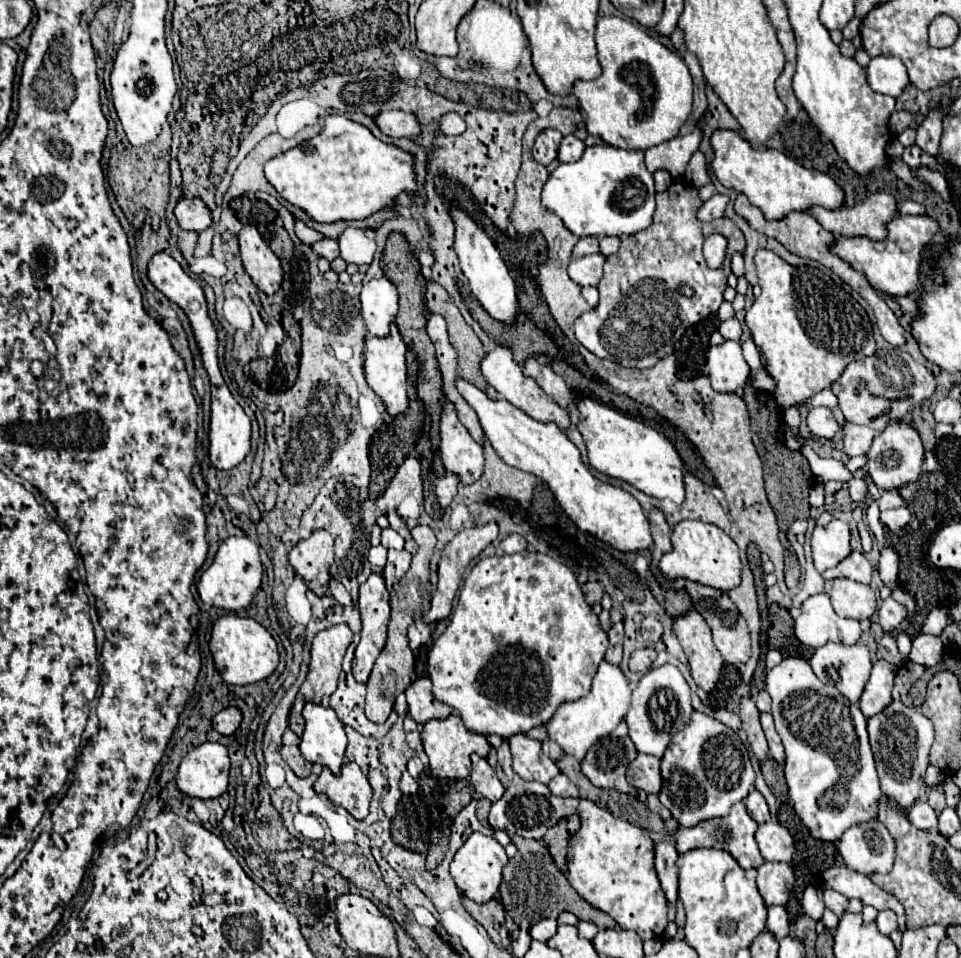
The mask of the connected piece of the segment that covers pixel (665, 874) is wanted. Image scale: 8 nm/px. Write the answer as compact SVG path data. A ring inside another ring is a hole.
M655 843L655 869L665 891L665 897L675 903L677 899L677 851L671 843Z

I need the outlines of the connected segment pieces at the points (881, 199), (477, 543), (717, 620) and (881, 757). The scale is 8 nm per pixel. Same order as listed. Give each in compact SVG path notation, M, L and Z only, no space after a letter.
M873 193L865 201L841 209L821 209L815 205L809 213L833 235L847 237L869 237L873 241L885 239L885 223L897 215L895 199L887 193Z
M487 523L487 525L473 525L473 527L467 527L463 531L459 531L443 549L441 553L441 561L439 561L439 585L437 585L437 591L431 599L431 609L429 613L423 617L427 623L431 621L441 621L441 619L447 619L451 615L451 605L453 605L453 597L459 589L459 583L461 583L461 577L463 577L463 571L467 569L467 565L489 545L497 539L497 523Z
M675 579L669 583L669 587L673 589L685 589L691 595L693 607L703 615L703 619L707 621L707 625L713 631L713 643L719 649L719 653L723 655L723 659L731 665L739 665L745 663L751 657L751 639L749 639L749 629L747 629L747 621L741 617L741 613L737 611L737 607L733 605L733 601L727 597L725 591L695 583L695 581L687 581L687 579Z
M891 701L879 715L867 719L869 743L875 755L881 791L891 797L899 807L911 807L925 795L927 785L923 781L929 767L929 747L933 743L933 723L921 715L915 707L907 707L901 701Z

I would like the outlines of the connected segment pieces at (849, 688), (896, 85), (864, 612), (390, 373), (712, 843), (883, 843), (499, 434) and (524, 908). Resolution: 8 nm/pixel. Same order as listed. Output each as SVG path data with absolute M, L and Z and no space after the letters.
M827 643L815 649L809 663L823 683L835 685L851 703L859 701L871 673L871 653L863 643Z
M873 57L867 65L867 81L873 91L897 97L909 83L905 65L897 57Z
M837 577L825 581L825 593L831 597L833 609L841 617L861 621L865 617L871 617L875 611L875 593L869 585Z
M391 325L391 333L383 339L379 337L369 337L367 343L367 353L365 353L365 379L367 385L383 399L383 403L387 405L387 413L391 417L403 413L407 409L407 367L405 367L405 353L407 353L407 345L403 343L399 331L395 325Z
M735 803L731 809L729 817L717 817L709 821L701 821L693 827L677 827L675 831L675 847L679 853L687 853L691 849L723 849L733 855L733 859L743 867L743 869L757 869L765 859L759 853L757 841L755 841L755 831L757 831L757 821L753 821L745 809L743 803Z
M869 821L849 827L839 839L839 855L853 871L869 875L873 871L889 873L895 855L895 841L883 823Z
M457 377L457 391L477 413L483 433L493 445L495 453L507 465L513 465L521 471L541 477L553 491L555 499L559 501L567 517L579 529L595 535L605 543L611 543L619 551L639 551L647 549L653 543L647 515L641 509L639 501L623 487L593 477L593 473L581 461L579 449L569 441L569 437L557 425L533 421L533 417L521 413L521 409L517 409L515 405L509 405L509 401L489 399L481 389L477 389L473 383L461 377Z
M513 835L511 842L517 847L517 855L509 859L509 865L503 869L503 883L499 887L499 899L505 911L513 917L513 921L521 929L527 931L539 919L547 919L547 917L557 919L557 915L563 911L573 913L577 919L591 921L599 929L613 929L617 925L613 917L591 907L583 897L577 895L577 891L569 885L567 877L553 863L547 847L541 841Z

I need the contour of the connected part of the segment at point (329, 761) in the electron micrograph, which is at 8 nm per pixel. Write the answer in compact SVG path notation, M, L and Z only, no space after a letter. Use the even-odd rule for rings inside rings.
M307 703L303 707L303 717L307 723L299 743L301 755L311 763L321 763L329 767L333 775L337 775L347 747L343 723L337 719L331 707L315 703Z

